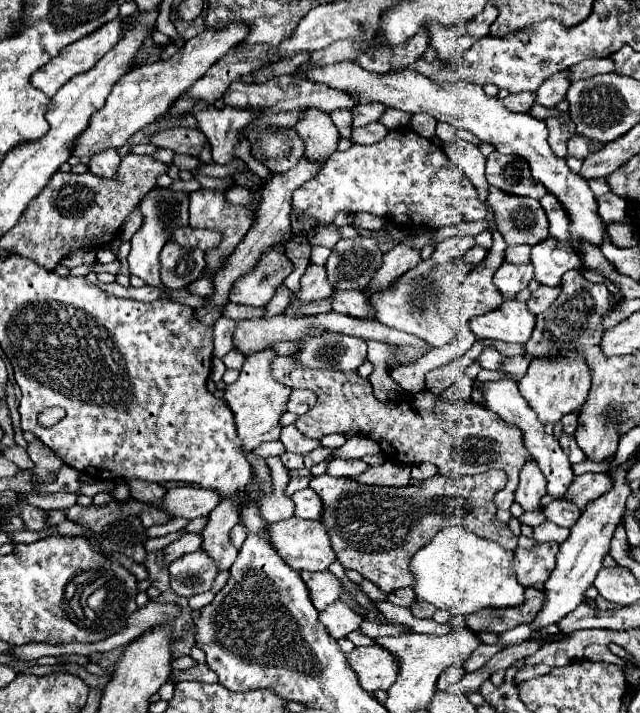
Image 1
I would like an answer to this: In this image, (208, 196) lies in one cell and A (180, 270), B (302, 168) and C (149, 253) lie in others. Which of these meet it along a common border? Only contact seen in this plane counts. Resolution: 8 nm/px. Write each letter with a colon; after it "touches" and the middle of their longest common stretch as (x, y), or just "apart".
A: touches (205, 262)
B: touches (244, 236)
C: touches (188, 209)

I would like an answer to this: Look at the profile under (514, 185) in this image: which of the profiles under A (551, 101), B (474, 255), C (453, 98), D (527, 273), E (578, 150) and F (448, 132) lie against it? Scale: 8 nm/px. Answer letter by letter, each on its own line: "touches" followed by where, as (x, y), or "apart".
A: apart
B: apart
C: touches (526, 163)
D: apart
E: apart
F: apart

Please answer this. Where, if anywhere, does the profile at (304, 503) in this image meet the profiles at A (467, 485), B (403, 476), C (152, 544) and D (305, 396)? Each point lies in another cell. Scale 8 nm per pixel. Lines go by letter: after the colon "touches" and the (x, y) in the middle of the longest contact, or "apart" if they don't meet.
A: touches (321, 500)
B: apart
C: apart
D: apart

